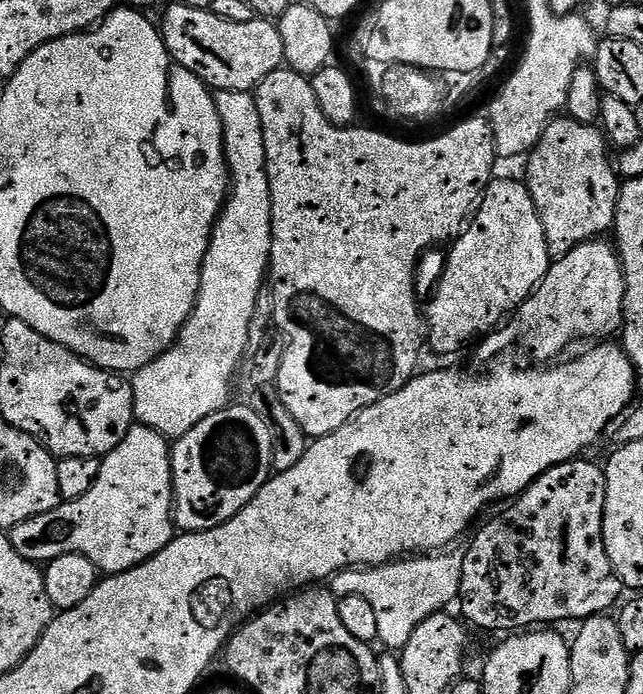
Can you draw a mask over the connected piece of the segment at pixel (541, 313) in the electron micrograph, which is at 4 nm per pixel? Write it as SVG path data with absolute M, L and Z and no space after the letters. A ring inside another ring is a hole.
M597 238L580 244L570 254L553 259L551 261L546 278L532 291L531 296L516 309L514 315L495 332L488 333L479 341L480 356L488 360L507 348L512 348L521 340L532 351L533 361L552 362L563 357L571 344L579 340L592 340L588 342L600 342L610 338L614 332L619 333L622 328L624 315L624 299L626 298L626 278L624 277L624 265L620 263L620 253L615 243L607 239Z

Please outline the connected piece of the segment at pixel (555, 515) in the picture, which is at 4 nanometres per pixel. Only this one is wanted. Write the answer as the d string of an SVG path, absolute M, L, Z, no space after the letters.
M577 458L568 460L565 464L554 466L546 470L530 487L520 493L507 505L508 508L501 516L496 516L476 537L472 540L468 552L463 553L462 582L460 583L460 594L458 597L458 608L461 608L463 619L473 629L485 628L488 632L504 632L500 634L512 634L517 630L528 630L533 626L556 626L559 620L576 620L583 622L589 616L598 616L607 613L608 608L617 607L616 599L622 593L622 585L616 576L615 570L610 566L610 558L606 554L604 545L604 507L606 506L606 478L604 468L601 465L591 464L588 458Z

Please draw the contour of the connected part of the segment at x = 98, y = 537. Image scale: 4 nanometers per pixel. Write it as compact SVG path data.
M133 423L126 438L122 438L116 449L100 460L98 482L90 486L90 494L61 502L54 510L38 518L30 518L11 529L10 535L14 550L37 566L47 565L54 558L62 558L62 554L82 554L90 558L90 562L94 562L94 566L104 574L129 572L139 564L145 564L174 539L172 449L169 437L142 423Z

